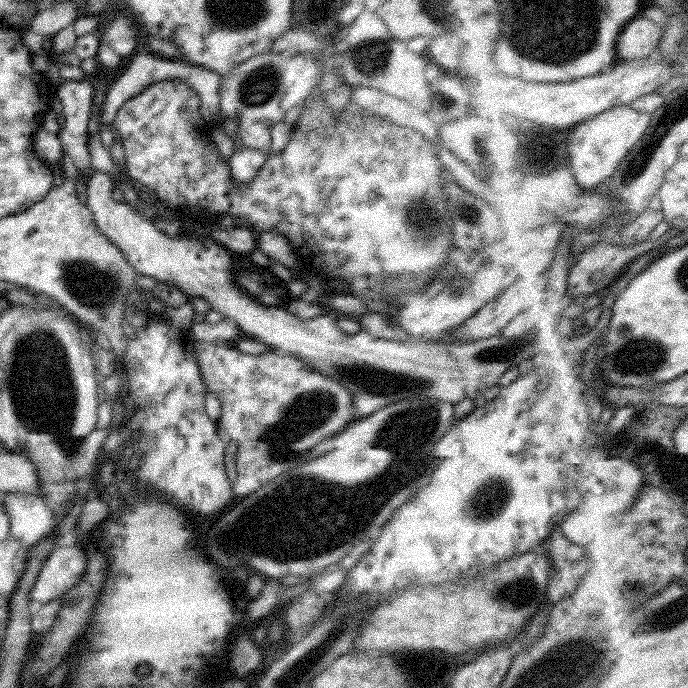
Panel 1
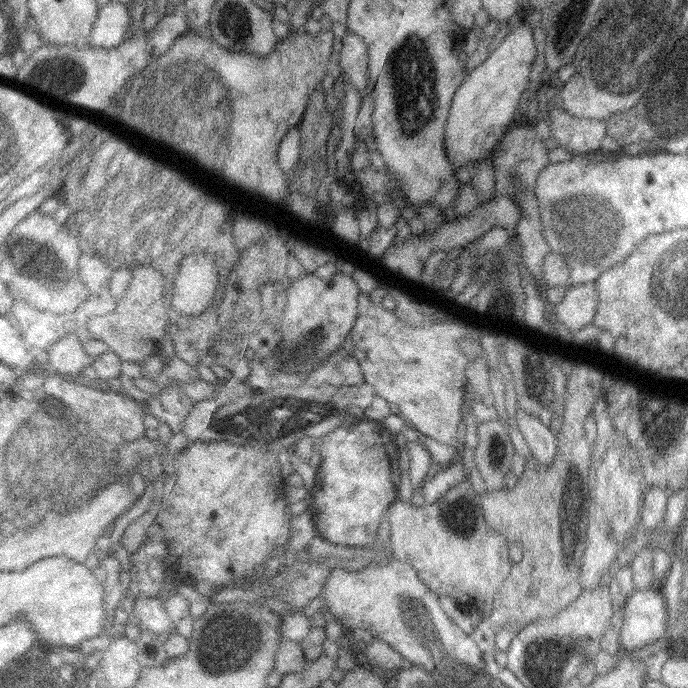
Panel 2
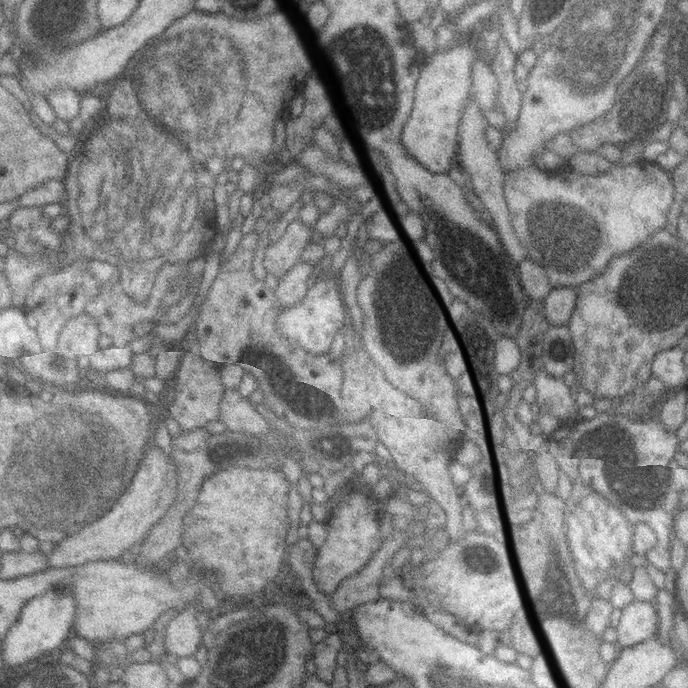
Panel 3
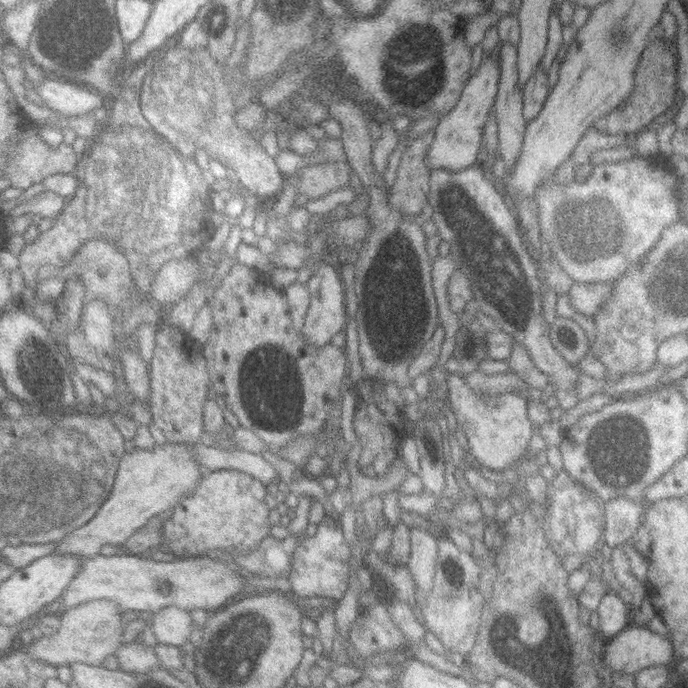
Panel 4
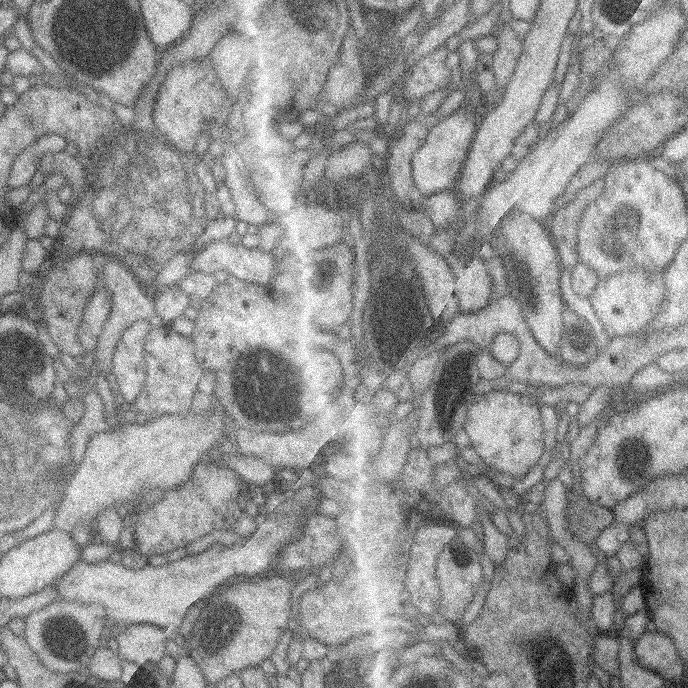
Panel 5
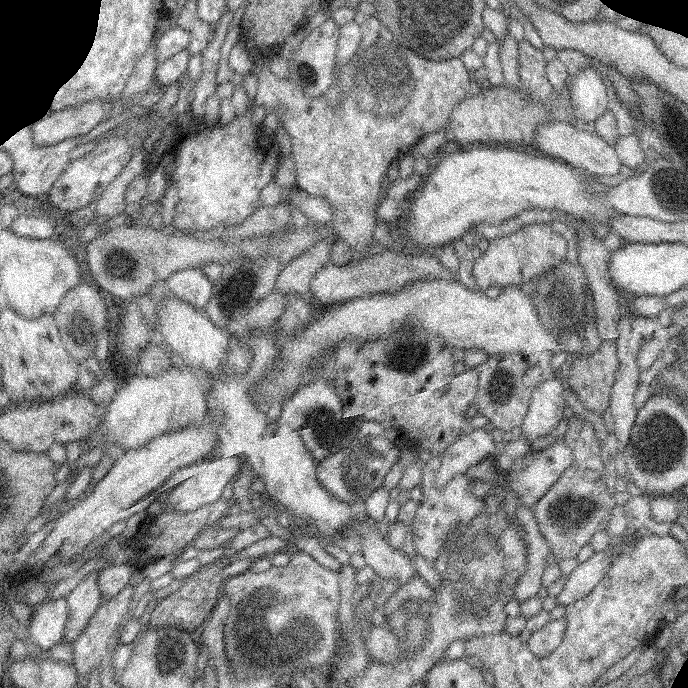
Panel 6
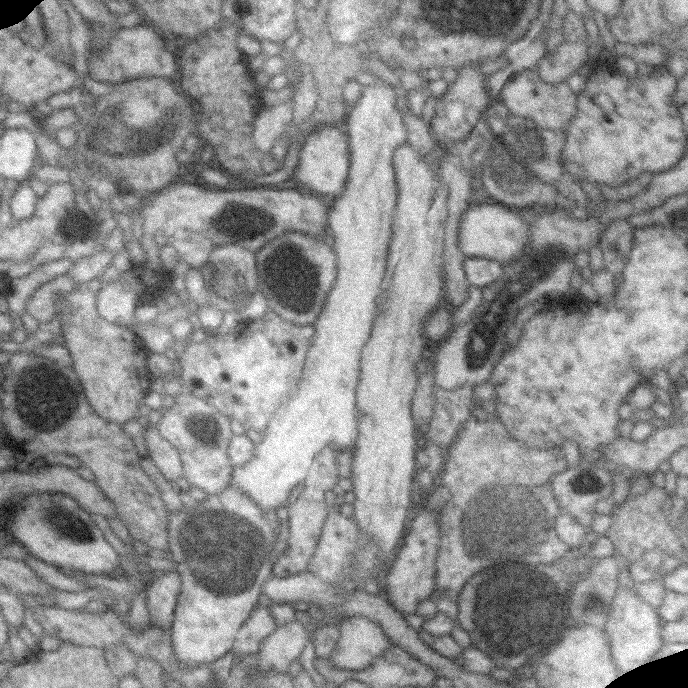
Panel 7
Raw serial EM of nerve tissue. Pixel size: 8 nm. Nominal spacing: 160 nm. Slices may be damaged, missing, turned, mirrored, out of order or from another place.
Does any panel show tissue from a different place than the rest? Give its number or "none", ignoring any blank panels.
1

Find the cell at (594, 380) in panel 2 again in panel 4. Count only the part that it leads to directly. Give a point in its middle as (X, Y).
(528, 628)

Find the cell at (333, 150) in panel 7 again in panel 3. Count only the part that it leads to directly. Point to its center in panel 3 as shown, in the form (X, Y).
(429, 138)

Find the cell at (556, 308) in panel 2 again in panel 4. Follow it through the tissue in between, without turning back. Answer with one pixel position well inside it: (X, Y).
(585, 298)

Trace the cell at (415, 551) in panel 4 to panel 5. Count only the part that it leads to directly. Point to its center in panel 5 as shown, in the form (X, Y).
(430, 540)

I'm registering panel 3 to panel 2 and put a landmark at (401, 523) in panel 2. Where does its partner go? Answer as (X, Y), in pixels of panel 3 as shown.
(404, 570)

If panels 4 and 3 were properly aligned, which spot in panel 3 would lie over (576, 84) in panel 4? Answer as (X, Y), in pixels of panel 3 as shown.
(546, 95)

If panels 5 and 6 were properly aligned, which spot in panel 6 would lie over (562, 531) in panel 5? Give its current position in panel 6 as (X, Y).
(213, 84)

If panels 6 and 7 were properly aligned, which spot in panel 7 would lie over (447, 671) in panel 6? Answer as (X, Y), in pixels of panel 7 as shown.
(19, 232)

